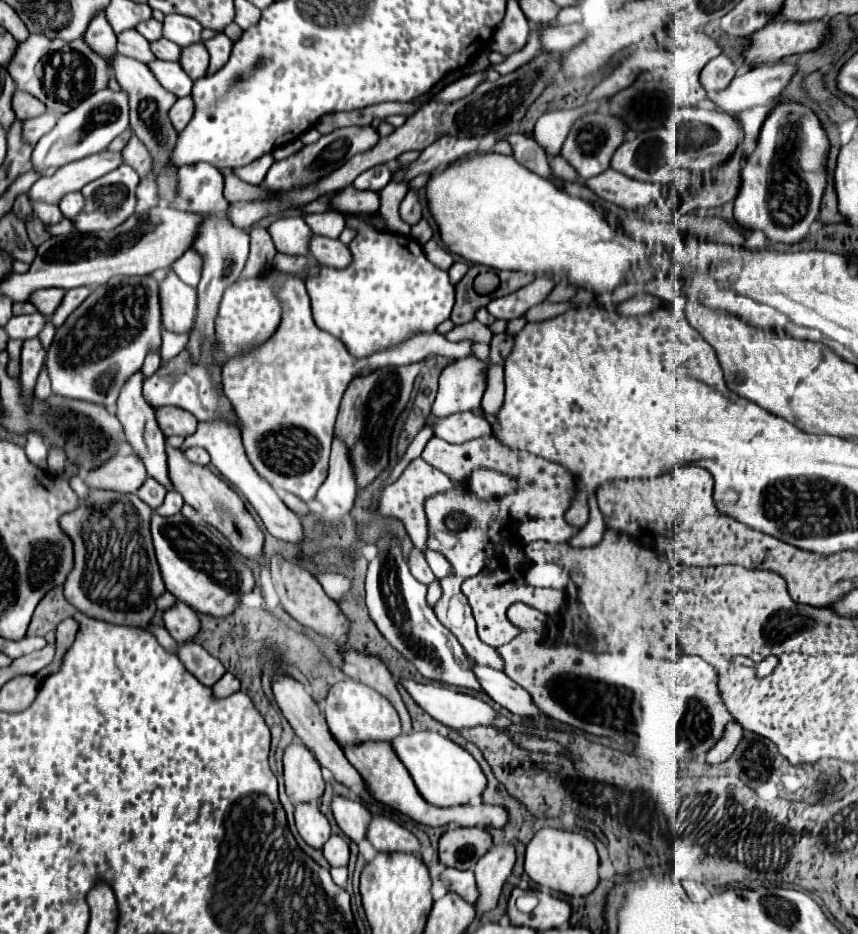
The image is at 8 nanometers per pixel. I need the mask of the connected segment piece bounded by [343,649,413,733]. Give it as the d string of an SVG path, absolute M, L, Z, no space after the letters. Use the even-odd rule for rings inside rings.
M345 649L343 657L345 657L345 663L353 663L359 669L359 681L361 683L373 687L377 693L381 693L385 699L389 699L389 703L397 709L397 713L401 717L403 733L409 733L413 729L411 717L409 717L403 701L401 701L401 695L397 691L397 681L393 679L389 669L377 657L363 655L363 653L357 653L351 649Z

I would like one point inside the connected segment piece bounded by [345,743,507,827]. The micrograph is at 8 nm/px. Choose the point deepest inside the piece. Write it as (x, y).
(385, 776)

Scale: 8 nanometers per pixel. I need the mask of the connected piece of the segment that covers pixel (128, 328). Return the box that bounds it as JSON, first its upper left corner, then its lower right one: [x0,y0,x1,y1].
[47,275,161,413]

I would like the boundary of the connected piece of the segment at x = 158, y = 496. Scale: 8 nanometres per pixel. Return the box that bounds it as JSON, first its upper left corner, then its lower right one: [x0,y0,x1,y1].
[137,477,165,509]

